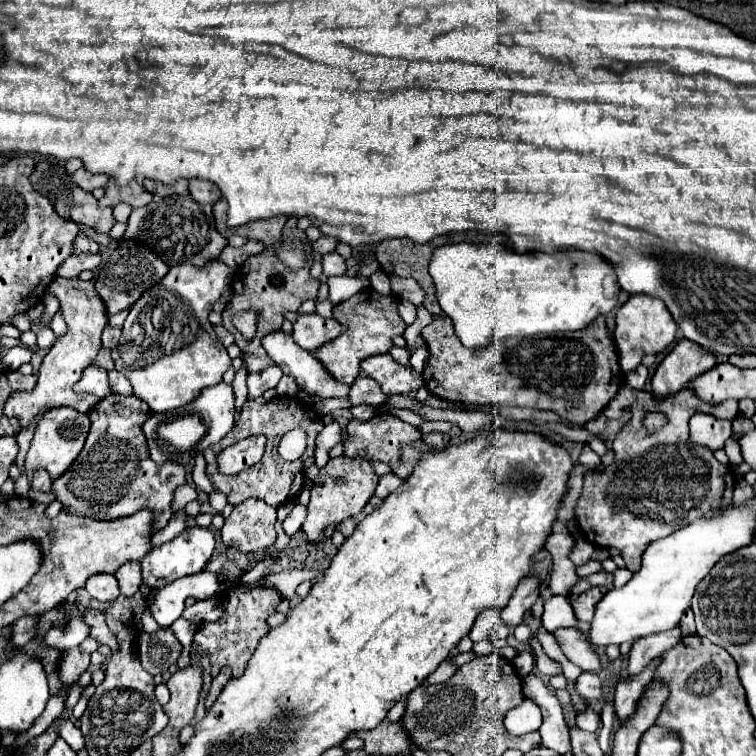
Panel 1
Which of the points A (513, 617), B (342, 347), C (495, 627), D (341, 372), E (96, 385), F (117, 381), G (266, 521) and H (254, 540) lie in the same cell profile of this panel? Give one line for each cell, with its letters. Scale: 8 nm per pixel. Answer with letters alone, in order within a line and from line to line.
A
B D
C
E
F
G H

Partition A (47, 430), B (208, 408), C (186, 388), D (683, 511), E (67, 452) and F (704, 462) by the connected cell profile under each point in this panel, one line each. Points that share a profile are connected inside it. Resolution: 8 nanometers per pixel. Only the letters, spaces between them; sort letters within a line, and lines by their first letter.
A E
B
C
D F

